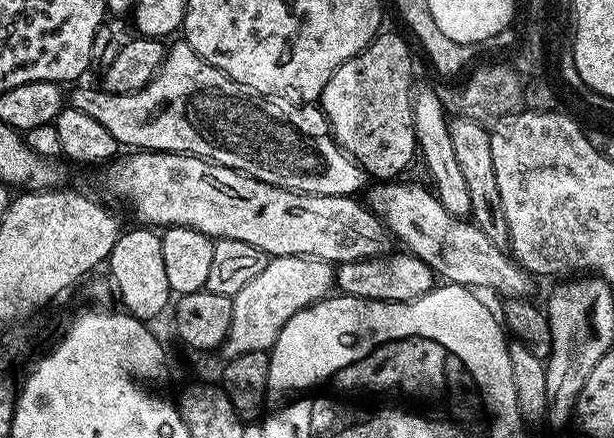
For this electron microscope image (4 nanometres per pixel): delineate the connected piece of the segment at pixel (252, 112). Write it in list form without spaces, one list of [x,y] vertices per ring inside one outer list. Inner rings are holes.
[[[178,41],[174,47],[170,46],[166,50],[163,65],[143,89],[130,95],[116,95],[97,87],[77,87],[73,92],[70,90],[67,95],[68,106],[99,121],[99,125],[103,125],[103,129],[107,129],[107,133],[111,133],[111,137],[115,137],[122,148],[197,155],[212,163],[242,171],[252,179],[267,181],[283,189],[306,191],[308,195],[356,196],[357,190],[366,186],[365,172],[338,147],[324,115],[316,106],[301,106],[288,103],[286,99],[270,99],[268,95],[246,91],[231,81],[231,77],[215,69],[215,65],[207,65],[207,61],[203,61],[203,57],[199,57],[187,42]]]

